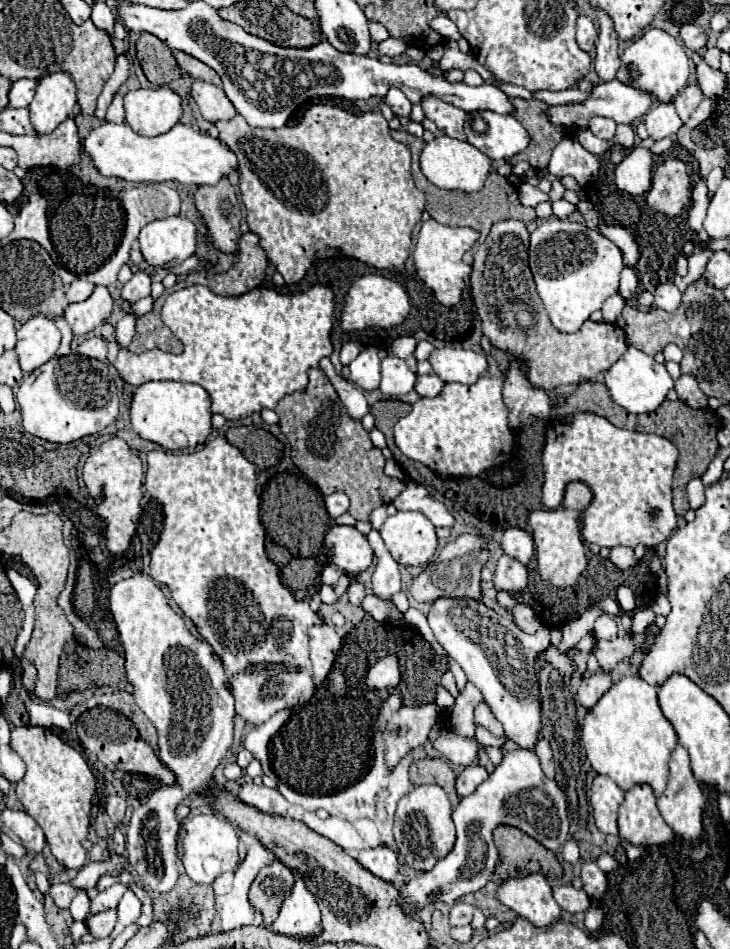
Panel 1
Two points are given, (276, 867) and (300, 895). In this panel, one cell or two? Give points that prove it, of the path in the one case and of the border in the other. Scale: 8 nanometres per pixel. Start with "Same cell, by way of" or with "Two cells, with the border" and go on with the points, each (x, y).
Two cells, with the border (270, 926), (278, 918), (282, 903), (292, 890), (295, 881), (294, 874)

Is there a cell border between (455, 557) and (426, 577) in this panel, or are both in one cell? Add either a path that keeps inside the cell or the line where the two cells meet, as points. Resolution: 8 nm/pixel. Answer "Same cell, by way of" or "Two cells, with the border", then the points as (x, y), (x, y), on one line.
Same cell, by way of (444, 572)

